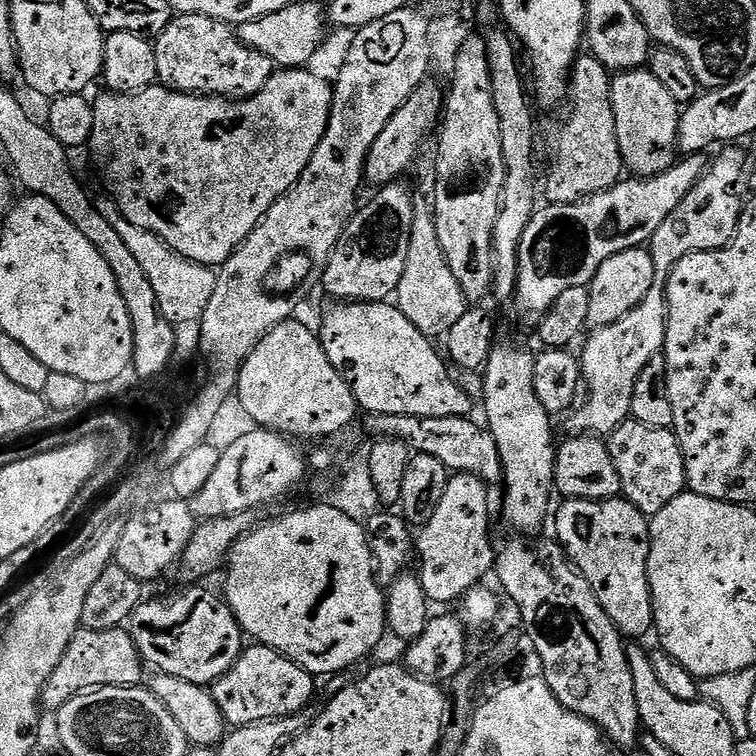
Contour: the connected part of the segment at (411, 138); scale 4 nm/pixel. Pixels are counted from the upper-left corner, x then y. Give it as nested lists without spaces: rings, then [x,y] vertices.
[[[432,83],[420,84],[415,94],[398,110],[398,114],[394,114],[394,118],[390,118],[390,122],[386,122],[382,134],[378,134],[378,138],[374,138],[374,146],[370,146],[370,154],[366,158],[364,167],[365,181],[369,185],[372,183],[373,189],[379,190],[386,184],[397,183],[403,177],[400,175],[411,166],[416,155],[419,154],[424,139],[428,135],[431,137],[437,131],[444,111],[446,92],[443,87],[439,88],[438,85]]]

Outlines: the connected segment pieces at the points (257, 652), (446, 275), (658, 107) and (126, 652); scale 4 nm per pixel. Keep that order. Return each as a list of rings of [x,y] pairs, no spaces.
[[[256,642],[245,647],[238,662],[211,685],[210,691],[218,710],[222,710],[225,725],[244,728],[259,720],[280,720],[283,716],[303,713],[316,692],[315,683],[312,673],[295,664],[289,656]]]
[[[415,191],[412,205],[414,222],[411,223],[410,249],[407,250],[406,267],[396,287],[394,302],[418,330],[429,336],[429,339],[438,340],[438,337],[447,337],[449,330],[467,312],[468,301],[438,244],[437,226],[434,224],[429,195]]]
[[[644,68],[618,72],[612,76],[612,109],[618,134],[618,150],[622,150],[625,169],[633,177],[662,174],[678,159],[676,135],[680,125],[681,105],[670,98],[658,78]]]
[[[127,627],[114,630],[86,630],[81,628],[70,638],[70,646],[66,646],[66,654],[62,654],[62,662],[54,666],[54,674],[50,674],[50,682],[40,695],[43,711],[55,714],[70,698],[81,692],[90,692],[93,688],[134,688],[141,683],[146,665],[140,658],[136,643],[132,640],[131,631]]]

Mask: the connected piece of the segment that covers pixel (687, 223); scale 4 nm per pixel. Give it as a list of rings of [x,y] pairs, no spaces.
[[[724,146],[716,154],[716,157],[711,157],[694,190],[690,190],[690,194],[682,198],[678,210],[674,210],[674,214],[670,214],[670,218],[666,218],[666,222],[662,222],[662,226],[658,226],[658,230],[652,235],[650,251],[656,273],[654,286],[650,286],[646,298],[642,298],[642,302],[634,310],[630,310],[630,314],[618,318],[618,322],[610,326],[595,329],[591,333],[593,336],[589,335],[583,341],[584,356],[579,357],[579,362],[586,392],[588,388],[588,401],[579,405],[580,412],[573,411],[567,417],[573,433],[607,438],[619,424],[631,417],[630,402],[634,398],[634,382],[638,382],[642,366],[646,366],[650,358],[661,355],[664,350],[668,321],[667,286],[672,267],[686,258],[686,254],[713,252],[726,247],[736,236],[742,200],[740,204],[735,188],[736,183],[744,176],[744,152],[740,146]]]

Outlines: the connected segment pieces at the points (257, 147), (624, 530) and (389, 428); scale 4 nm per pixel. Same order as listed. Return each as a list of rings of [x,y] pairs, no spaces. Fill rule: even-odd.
[[[307,67],[286,68],[273,71],[270,82],[245,100],[225,100],[222,96],[197,96],[195,92],[178,92],[163,86],[153,86],[141,92],[114,92],[104,90],[100,97],[92,100],[94,110],[94,130],[90,141],[92,148],[92,160],[96,163],[96,168],[100,171],[100,176],[104,179],[104,184],[109,188],[111,199],[116,201],[120,208],[120,213],[134,226],[138,226],[144,232],[155,232],[172,251],[180,256],[186,257],[194,264],[205,266],[219,266],[227,262],[246,242],[246,238],[258,226],[258,222],[282,198],[282,194],[289,192],[298,182],[302,170],[310,162],[314,150],[318,150],[318,142],[326,134],[326,126],[330,118],[332,109],[332,89],[333,85],[328,84],[316,72],[308,72]]]
[[[623,498],[614,500],[570,500],[565,499],[560,513],[556,516],[556,536],[565,556],[576,565],[590,590],[594,590],[594,598],[606,610],[610,622],[625,638],[644,636],[653,631],[652,622],[652,595],[648,581],[648,559],[650,558],[650,531],[649,517],[642,515],[633,504]]]
[[[406,414],[373,415],[372,436],[401,440],[406,447],[416,454],[430,454],[438,458],[449,473],[462,476],[476,476],[483,484],[499,485],[504,478],[502,458],[498,454],[498,442],[489,434],[483,423],[475,424],[468,416],[451,416],[450,418],[422,418]]]

